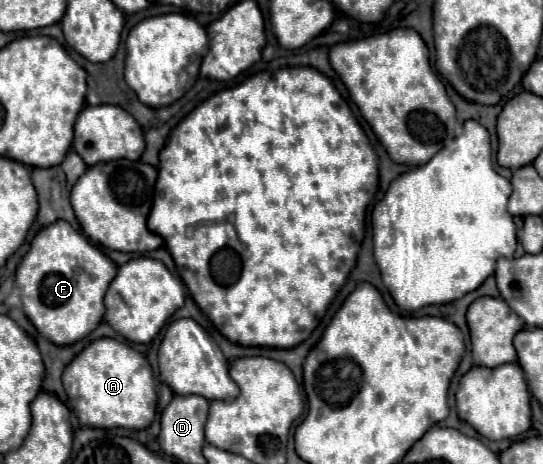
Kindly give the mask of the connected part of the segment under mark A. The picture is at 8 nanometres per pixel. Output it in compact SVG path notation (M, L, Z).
M102 337L92 341L76 355L62 375L68 401L78 415L78 421L88 427L102 429L146 429L156 415L156 383L148 359L130 345Z

